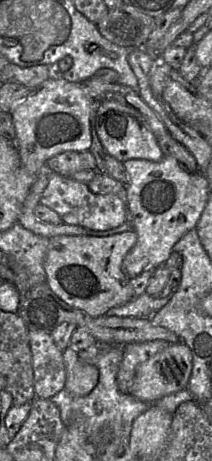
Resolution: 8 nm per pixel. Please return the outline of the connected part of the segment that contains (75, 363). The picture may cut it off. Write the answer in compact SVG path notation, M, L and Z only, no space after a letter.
M70 346L62 351L62 355L66 369L65 388L74 396L88 395L98 383L98 368L83 361Z

